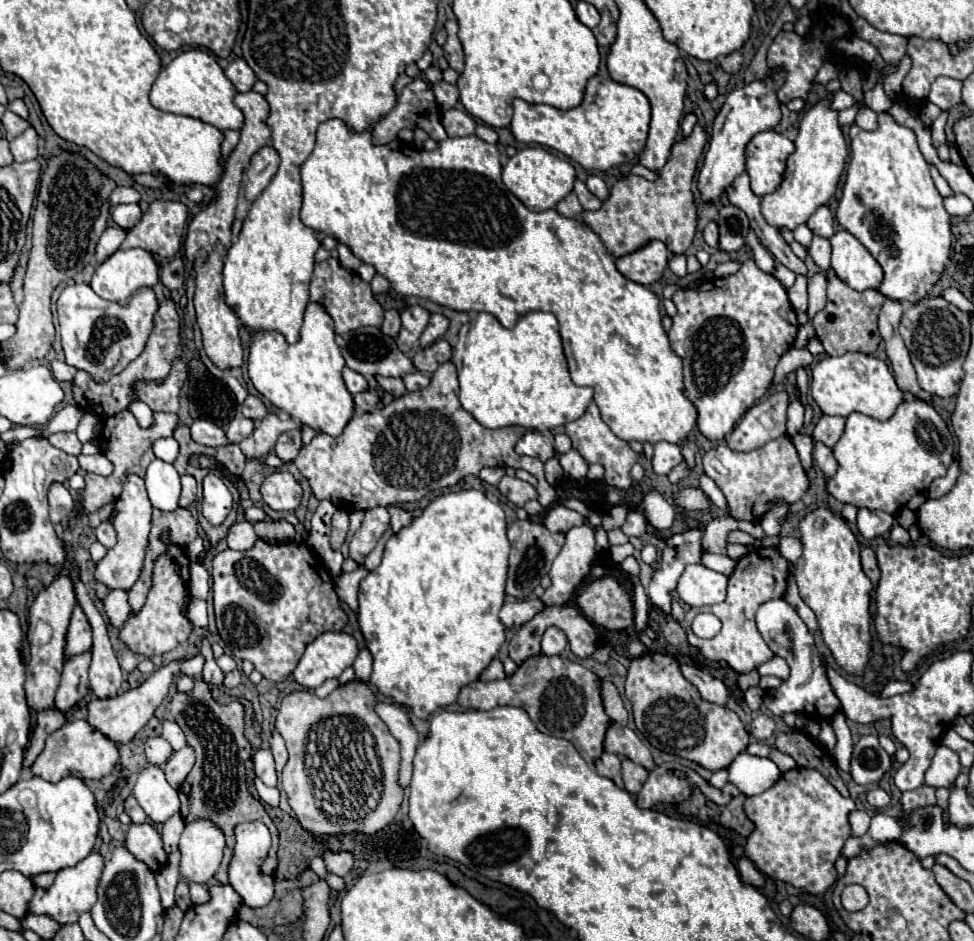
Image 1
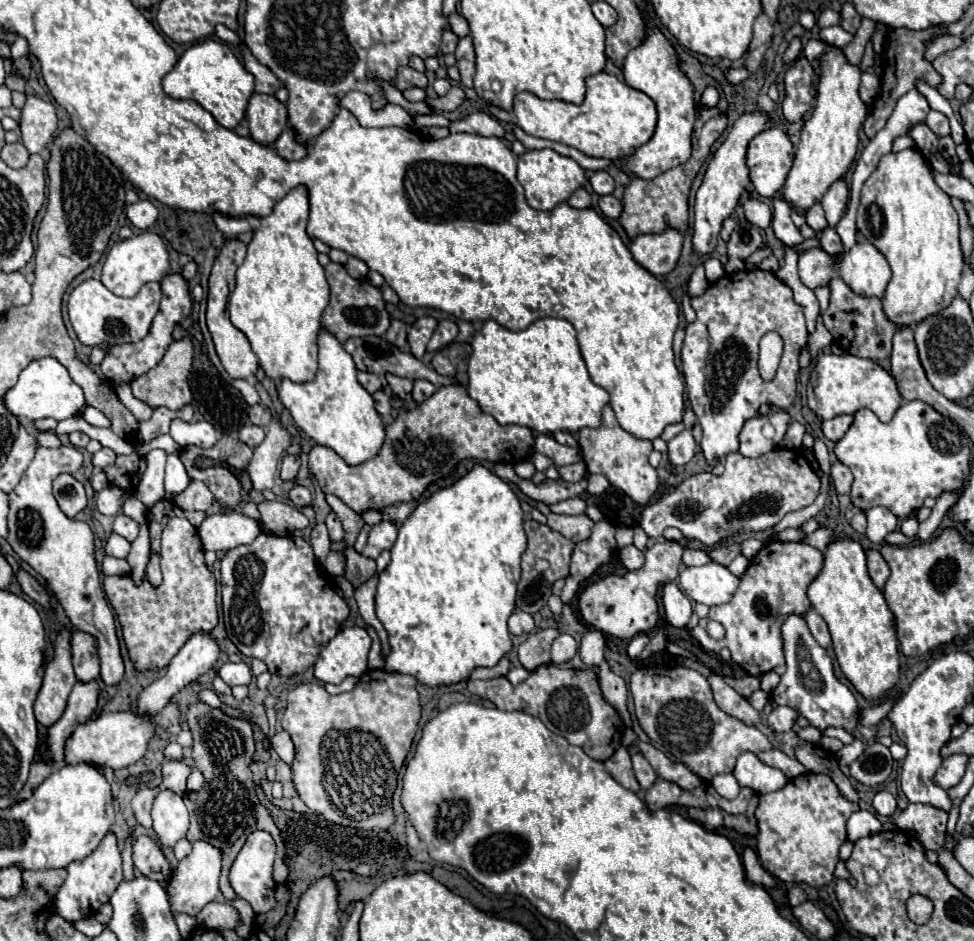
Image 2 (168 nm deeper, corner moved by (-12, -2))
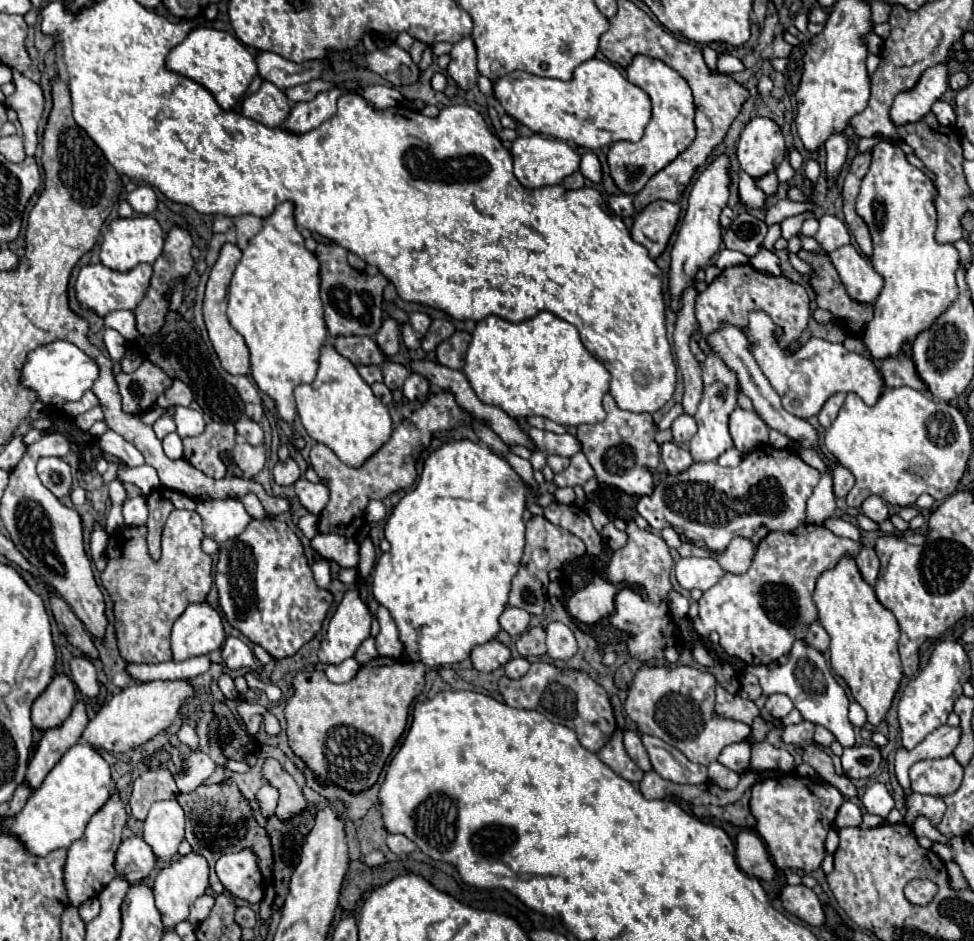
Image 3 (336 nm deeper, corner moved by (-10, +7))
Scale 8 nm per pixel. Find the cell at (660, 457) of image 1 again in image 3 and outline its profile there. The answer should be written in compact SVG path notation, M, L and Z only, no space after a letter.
M682 413L682 415L672 423L672 437L674 437L672 441L678 443L678 445L686 445L686 443L692 439L694 431L696 431L696 421L694 421L694 417Z

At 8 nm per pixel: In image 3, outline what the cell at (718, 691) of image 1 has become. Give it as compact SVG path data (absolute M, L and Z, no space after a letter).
M722 685L716 687L716 705L714 705L714 711L720 715L720 717L728 717L728 719L736 719L736 721L742 721L746 725L752 725L752 721L760 715L760 709L746 705L746 699L742 699L740 695L732 695L728 693Z

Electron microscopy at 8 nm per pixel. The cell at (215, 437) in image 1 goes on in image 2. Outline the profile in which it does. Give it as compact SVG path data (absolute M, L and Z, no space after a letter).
M174 420L170 426L170 436L180 448L186 446L198 446L198 448L212 448L216 440L220 438L218 430L208 424L206 420L202 422L184 422L184 420Z

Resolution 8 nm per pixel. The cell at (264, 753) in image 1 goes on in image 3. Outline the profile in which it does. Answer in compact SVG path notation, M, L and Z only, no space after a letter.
M264 785L256 793L256 799L258 799L260 809L264 811L264 815L266 817L272 817L274 815L274 809L276 809L276 803L278 803L278 791L274 791L274 787L270 787L270 785Z

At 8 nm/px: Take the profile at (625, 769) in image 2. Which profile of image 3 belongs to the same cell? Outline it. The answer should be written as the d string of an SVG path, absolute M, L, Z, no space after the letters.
M616 731L612 739L598 751L600 761L604 761L616 775L620 775L626 781L638 783L642 779L642 771L636 767L636 763L628 757L624 745L622 745L622 731Z

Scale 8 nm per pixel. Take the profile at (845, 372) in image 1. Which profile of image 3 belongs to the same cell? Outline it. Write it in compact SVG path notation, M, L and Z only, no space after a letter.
M762 311L750 313L750 323L748 323L748 341L754 359L762 367L764 375L772 383L772 387L778 391L782 397L782 405L788 413L808 419L818 415L822 405L830 395L836 395L840 391L844 393L856 393L862 397L866 405L874 405L878 401L878 395L884 391L882 375L878 375L878 369L874 361L866 355L852 353L840 343L830 343L826 339L812 337L806 345L802 345L796 353L788 353L778 347L774 339L774 329L776 325L770 321L770 317Z

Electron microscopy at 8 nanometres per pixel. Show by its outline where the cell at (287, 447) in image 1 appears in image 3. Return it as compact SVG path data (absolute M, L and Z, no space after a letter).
M288 457L286 461L278 461L272 473L274 473L274 481L278 485L292 485L292 483L296 483L300 479L298 463L292 457Z

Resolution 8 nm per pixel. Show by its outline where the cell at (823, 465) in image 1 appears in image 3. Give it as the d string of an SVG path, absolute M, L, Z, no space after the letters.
M836 463L834 469L832 469L832 479L834 479L834 495L836 497L846 497L846 493L854 485L854 475L844 465Z

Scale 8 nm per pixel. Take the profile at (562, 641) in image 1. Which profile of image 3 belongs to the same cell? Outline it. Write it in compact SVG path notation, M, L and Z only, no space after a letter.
M552 621L552 623L548 623L546 633L548 633L548 639L546 639L548 655L552 659L570 659L576 655L576 651L578 651L576 637L570 631L570 627L566 627L564 623Z

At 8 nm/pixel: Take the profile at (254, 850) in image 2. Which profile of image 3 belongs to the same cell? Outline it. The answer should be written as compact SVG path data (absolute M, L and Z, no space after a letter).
M252 849L222 855L216 863L216 875L232 895L248 903L262 901L264 879L258 867L258 857Z

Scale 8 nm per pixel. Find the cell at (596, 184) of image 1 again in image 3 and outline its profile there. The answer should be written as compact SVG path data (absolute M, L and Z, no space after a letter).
M586 153L582 155L582 161L580 161L580 173L590 179L592 183L600 183L602 181L602 165L598 161L598 157L594 153Z

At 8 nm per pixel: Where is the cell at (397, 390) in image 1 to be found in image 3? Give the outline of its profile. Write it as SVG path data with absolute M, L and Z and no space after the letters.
M384 361L382 365L382 373L384 373L384 383L388 389L402 389L406 377L410 375L410 371L400 365L400 363L394 363L394 361Z

